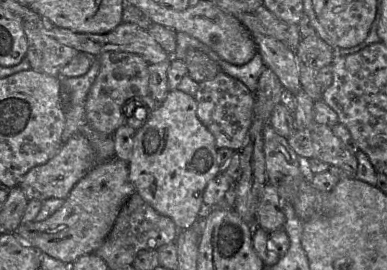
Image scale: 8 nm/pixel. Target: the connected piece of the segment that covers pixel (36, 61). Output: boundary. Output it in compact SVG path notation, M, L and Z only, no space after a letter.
M23 21L23 27L28 41L26 59L35 71L59 77L61 69L79 53L43 33L35 22Z

